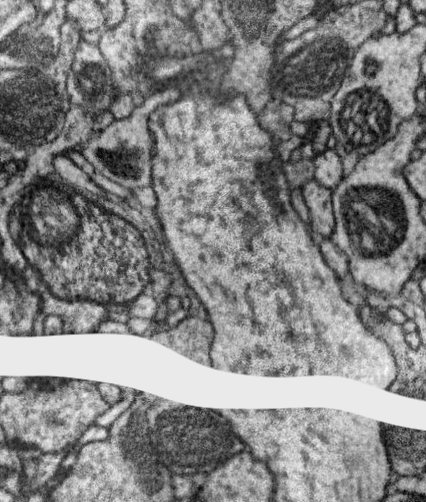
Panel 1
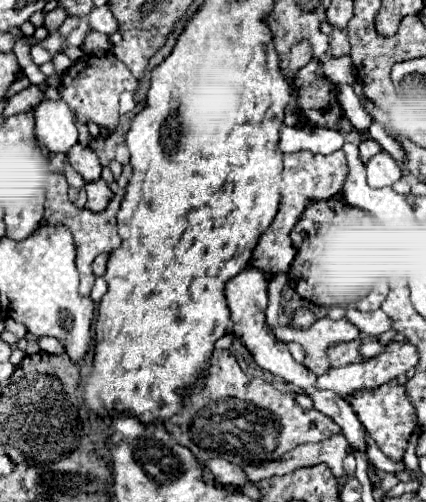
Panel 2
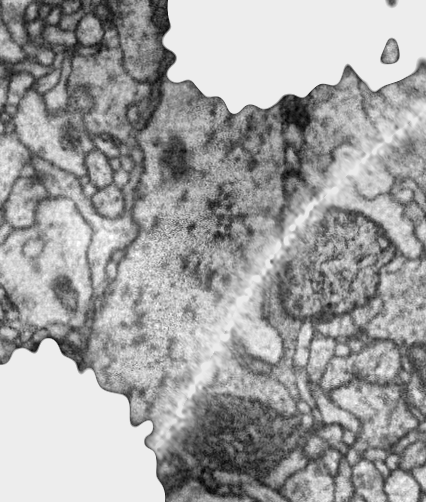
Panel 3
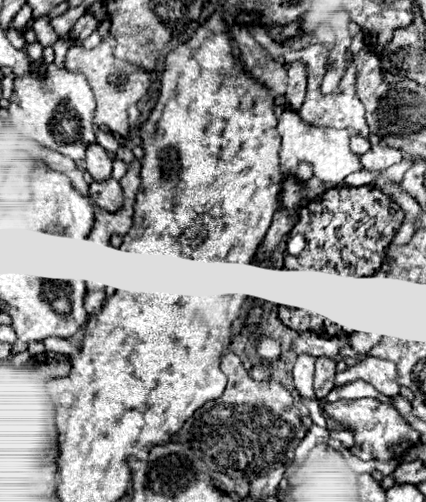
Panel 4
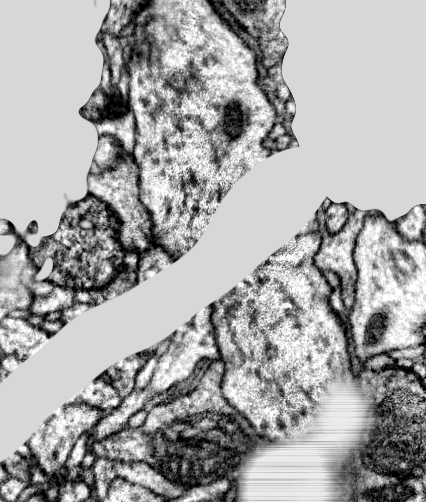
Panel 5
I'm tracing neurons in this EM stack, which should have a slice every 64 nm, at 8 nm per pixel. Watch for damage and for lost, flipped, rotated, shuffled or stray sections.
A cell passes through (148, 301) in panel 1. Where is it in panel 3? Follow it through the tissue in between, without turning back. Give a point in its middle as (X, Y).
(340, 325)

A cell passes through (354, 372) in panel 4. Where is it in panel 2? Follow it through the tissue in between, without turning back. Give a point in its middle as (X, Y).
(398, 358)

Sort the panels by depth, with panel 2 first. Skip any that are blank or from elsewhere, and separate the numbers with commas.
2, 5, 3, 4, 1

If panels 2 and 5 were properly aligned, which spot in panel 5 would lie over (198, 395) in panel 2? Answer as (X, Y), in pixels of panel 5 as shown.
(243, 414)

